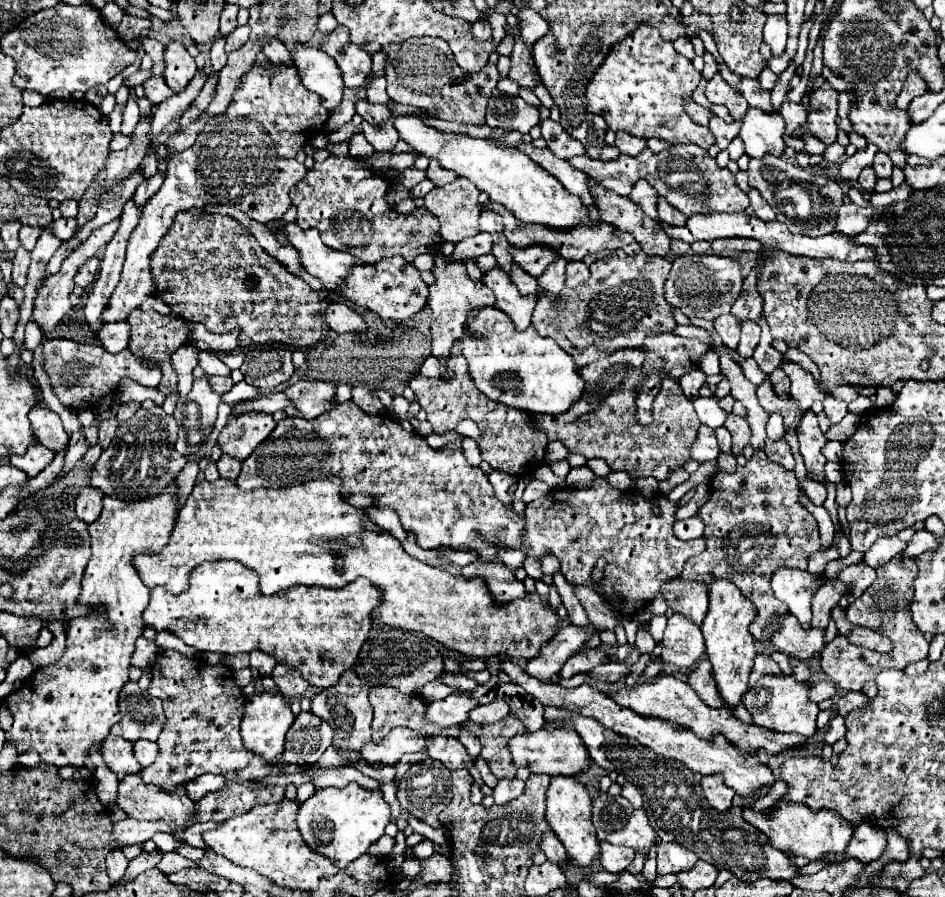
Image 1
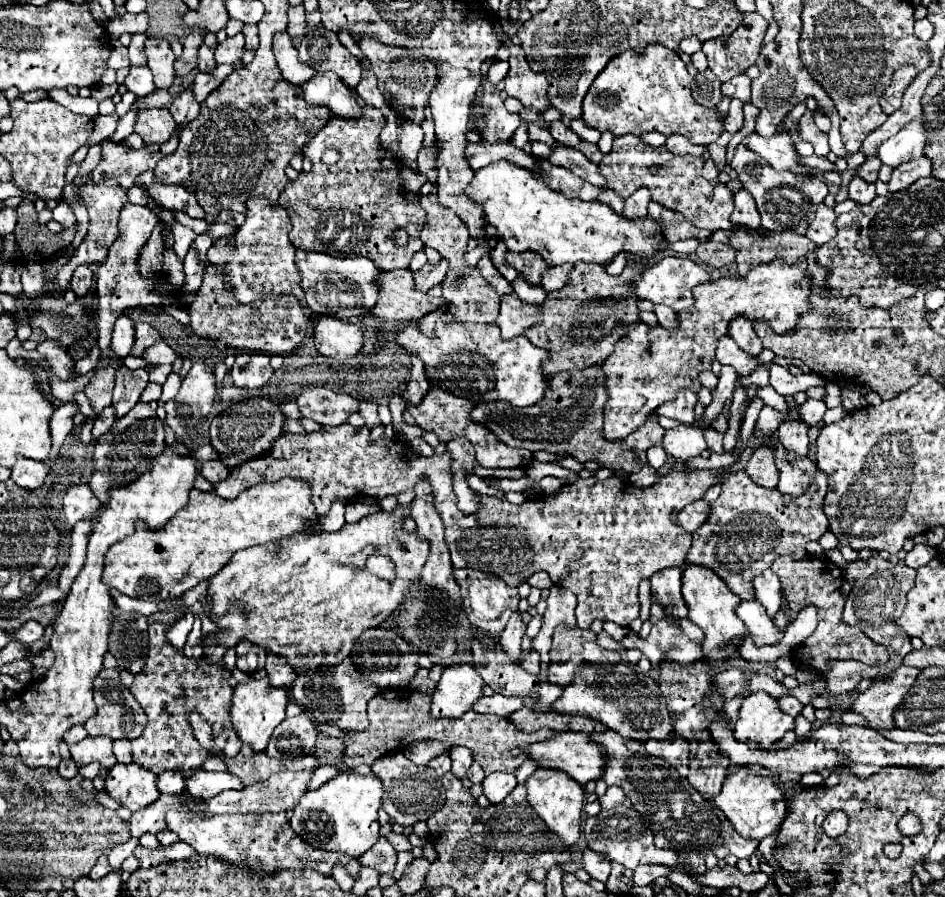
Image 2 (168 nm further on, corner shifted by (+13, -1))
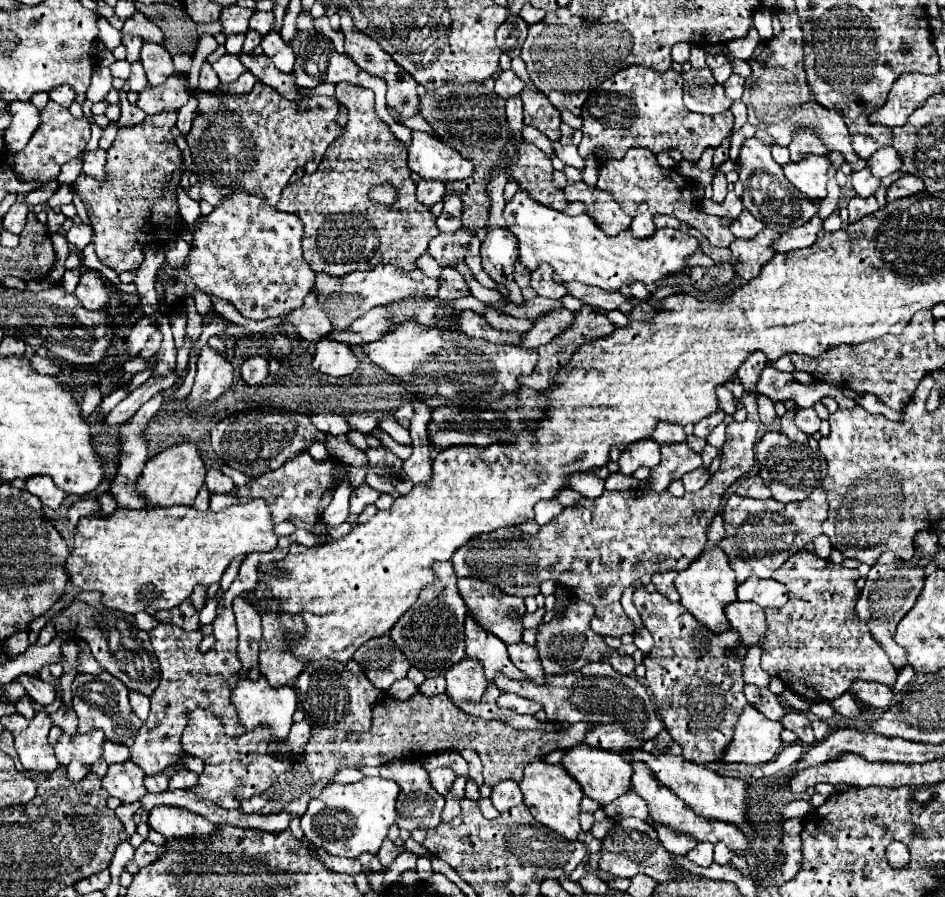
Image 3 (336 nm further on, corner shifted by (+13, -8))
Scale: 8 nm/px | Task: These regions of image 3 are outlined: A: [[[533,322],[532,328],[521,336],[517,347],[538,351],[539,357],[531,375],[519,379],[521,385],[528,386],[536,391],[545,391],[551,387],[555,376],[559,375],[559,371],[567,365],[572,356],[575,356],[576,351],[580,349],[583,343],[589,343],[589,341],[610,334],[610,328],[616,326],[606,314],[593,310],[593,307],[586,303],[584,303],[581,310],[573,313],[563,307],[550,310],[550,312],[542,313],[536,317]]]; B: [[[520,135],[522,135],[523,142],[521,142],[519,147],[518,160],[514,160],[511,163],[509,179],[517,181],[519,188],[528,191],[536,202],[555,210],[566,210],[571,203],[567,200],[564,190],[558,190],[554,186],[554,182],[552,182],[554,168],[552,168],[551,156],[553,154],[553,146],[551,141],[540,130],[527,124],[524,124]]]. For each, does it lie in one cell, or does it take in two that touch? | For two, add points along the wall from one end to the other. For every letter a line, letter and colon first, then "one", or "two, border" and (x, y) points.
A: two, border (573, 313), (569, 324), (546, 343), (534, 348)
B: two, border (523, 141), (526, 140), (533, 143), (550, 157)

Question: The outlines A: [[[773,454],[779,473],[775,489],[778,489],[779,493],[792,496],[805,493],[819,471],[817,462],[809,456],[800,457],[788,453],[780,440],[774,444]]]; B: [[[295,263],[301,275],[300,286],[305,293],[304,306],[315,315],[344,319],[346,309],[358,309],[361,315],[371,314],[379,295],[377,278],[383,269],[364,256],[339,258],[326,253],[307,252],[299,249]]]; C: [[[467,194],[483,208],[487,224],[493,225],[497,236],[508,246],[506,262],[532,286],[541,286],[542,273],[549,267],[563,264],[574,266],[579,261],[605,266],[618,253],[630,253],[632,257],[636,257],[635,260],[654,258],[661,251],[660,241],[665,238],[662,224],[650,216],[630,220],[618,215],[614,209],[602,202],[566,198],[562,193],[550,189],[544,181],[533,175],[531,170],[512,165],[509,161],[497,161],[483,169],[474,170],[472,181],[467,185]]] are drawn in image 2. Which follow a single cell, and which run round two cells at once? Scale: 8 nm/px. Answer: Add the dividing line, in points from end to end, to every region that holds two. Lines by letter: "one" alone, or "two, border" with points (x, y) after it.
A: one
B: one
C: two, border (509, 252), (533, 251), (549, 266)

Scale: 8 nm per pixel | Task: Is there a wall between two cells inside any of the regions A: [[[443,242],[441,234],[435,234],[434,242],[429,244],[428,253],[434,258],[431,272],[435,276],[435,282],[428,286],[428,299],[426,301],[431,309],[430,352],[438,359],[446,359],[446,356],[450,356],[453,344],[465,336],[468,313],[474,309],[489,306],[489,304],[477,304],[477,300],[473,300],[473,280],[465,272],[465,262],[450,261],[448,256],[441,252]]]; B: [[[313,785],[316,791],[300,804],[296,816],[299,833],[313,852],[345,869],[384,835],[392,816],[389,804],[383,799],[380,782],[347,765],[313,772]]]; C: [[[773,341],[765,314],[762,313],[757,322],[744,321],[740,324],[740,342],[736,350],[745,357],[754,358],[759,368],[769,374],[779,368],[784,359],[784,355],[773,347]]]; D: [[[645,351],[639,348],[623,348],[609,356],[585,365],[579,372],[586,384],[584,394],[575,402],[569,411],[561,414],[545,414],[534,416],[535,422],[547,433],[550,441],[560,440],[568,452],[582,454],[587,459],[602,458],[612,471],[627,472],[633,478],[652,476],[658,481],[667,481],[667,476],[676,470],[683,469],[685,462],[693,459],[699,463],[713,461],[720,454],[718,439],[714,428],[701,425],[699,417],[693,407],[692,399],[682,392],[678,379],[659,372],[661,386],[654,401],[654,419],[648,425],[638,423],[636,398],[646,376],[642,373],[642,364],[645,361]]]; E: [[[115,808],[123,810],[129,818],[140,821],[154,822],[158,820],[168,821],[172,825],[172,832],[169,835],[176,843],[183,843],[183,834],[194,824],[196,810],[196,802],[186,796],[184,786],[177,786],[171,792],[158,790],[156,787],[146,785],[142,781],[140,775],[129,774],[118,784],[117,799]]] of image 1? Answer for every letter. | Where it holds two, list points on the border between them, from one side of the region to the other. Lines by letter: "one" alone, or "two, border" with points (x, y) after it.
A: one
B: two, border (316, 789), (326, 786), (343, 786), (356, 782), (365, 788), (381, 791)
C: two, border (758, 322), (760, 329), (759, 339), (752, 351), (752, 356)
D: two, border (701, 425), (697, 429), (690, 448), (689, 454), (692, 458)
E: one

